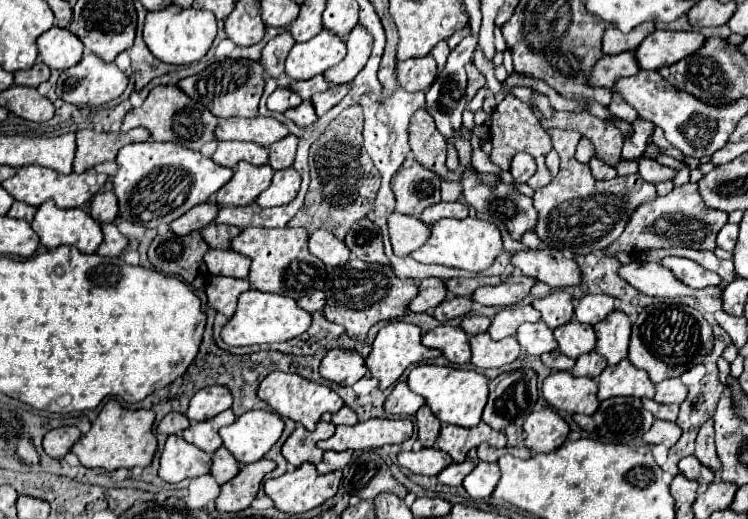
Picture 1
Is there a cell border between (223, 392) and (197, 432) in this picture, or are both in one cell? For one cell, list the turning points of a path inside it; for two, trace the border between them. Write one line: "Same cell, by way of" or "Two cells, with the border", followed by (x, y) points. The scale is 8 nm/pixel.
Two cells, with the border (191, 422), (207, 421), (234, 407)

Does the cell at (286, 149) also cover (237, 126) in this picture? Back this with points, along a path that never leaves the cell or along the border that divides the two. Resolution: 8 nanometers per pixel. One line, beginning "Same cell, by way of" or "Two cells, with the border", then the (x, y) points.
Two cells, with the border (266, 148), (272, 145), (272, 143), (277, 143), (278, 141), (280, 141), (280, 139), (284, 139), (284, 137), (286, 137), (286, 135), (289, 134)

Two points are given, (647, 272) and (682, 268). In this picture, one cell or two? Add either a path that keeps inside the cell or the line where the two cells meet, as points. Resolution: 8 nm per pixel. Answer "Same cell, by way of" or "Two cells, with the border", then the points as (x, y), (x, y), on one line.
Two cells, with the border (660, 262), (674, 274), (678, 281), (684, 283), (685, 286), (691, 287), (691, 290), (704, 290), (706, 287), (720, 286)

